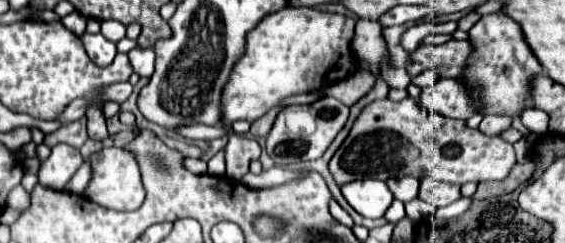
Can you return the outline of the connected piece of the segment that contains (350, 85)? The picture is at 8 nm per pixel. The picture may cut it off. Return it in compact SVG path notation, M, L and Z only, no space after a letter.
M363 70L363 72L355 72L353 76L349 76L347 80L343 82L337 82L337 84L331 84L325 94L331 96L331 98L337 98L339 102L345 102L345 106L353 106L359 98L363 98L375 84L375 74Z

